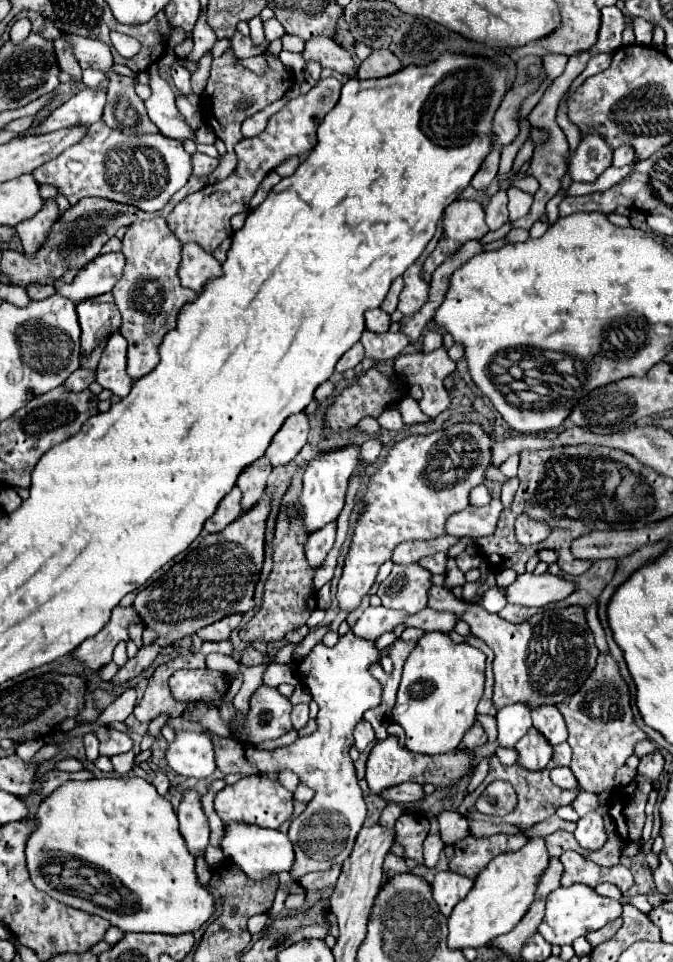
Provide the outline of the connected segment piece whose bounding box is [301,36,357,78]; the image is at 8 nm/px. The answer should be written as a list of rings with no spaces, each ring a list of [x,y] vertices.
[[[313,36],[305,42],[305,50],[301,52],[305,62],[319,62],[323,68],[331,68],[339,74],[347,74],[355,78],[355,62],[351,52],[339,46],[329,36]]]

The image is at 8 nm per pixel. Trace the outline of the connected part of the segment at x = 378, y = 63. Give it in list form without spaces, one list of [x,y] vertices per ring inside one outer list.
[[[379,48],[373,50],[357,68],[357,78],[381,78],[381,76],[389,76],[395,74],[397,70],[401,70],[403,64],[399,62],[399,58],[387,50],[387,48]]]

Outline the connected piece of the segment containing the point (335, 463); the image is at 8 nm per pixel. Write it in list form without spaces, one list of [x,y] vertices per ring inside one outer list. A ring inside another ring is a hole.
[[[347,444],[347,446],[341,446],[341,448],[329,450],[329,452],[317,452],[307,462],[305,476],[303,476],[301,500],[303,500],[303,508],[305,508],[305,524],[307,524],[309,534],[323,528],[327,522],[331,522],[339,516],[343,502],[345,502],[347,480],[359,464],[359,454],[361,454],[361,446]]]

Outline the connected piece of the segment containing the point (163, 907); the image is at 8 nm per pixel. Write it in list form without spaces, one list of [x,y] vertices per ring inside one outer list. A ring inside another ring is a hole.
[[[139,776],[129,778],[93,778],[67,780],[51,796],[47,796],[35,812],[35,830],[25,848],[31,882],[37,890],[49,894],[57,902],[97,914],[123,932],[161,932],[183,934],[200,928],[215,912],[214,898],[197,882],[195,858],[187,852],[179,834],[177,814],[167,798],[159,796],[155,786]],[[65,856],[81,858],[87,864],[63,870],[39,870],[51,860]]]

